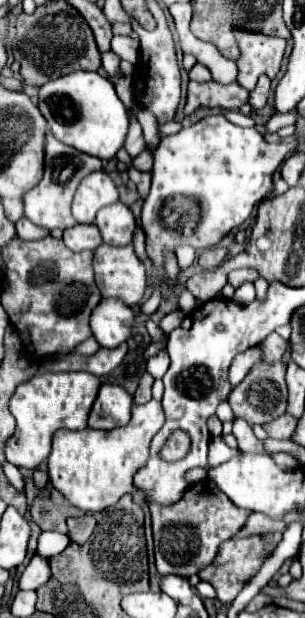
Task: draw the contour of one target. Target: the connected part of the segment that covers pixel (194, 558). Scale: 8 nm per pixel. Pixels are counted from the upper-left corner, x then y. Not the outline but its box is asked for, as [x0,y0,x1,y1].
[150,480,250,578]

